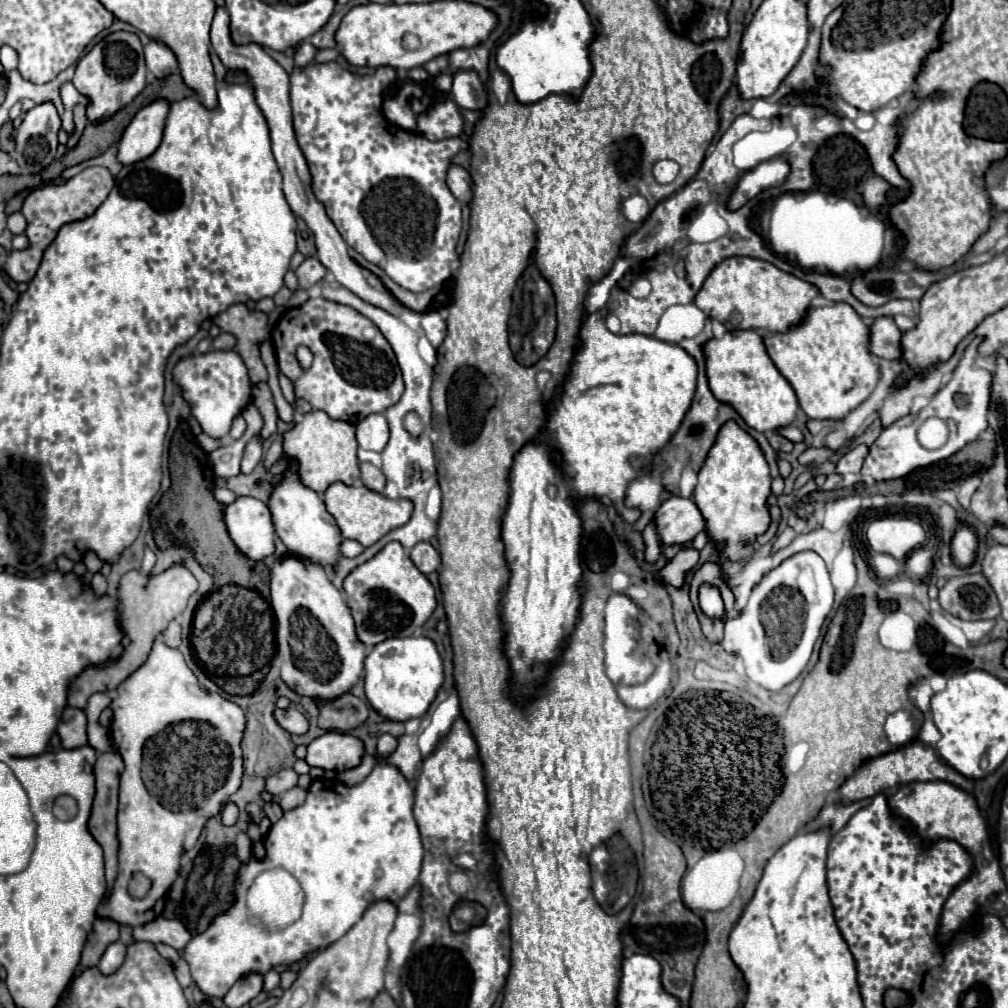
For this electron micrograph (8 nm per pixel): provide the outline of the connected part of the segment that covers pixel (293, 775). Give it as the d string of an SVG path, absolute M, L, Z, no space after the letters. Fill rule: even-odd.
M282 769L280 773L268 777L266 791L274 793L274 795L282 795L284 791L292 789L296 783L298 783L298 773L294 769Z

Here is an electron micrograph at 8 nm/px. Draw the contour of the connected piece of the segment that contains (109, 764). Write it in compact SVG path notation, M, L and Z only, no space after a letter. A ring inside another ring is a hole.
M116 751L100 753L98 761L94 765L96 775L96 795L92 803L92 813L88 819L88 831L90 835L100 843L104 849L104 861L106 861L106 883L112 885L116 879L116 865L118 865L118 827L116 827L116 813L118 813L118 779L124 771L124 761Z

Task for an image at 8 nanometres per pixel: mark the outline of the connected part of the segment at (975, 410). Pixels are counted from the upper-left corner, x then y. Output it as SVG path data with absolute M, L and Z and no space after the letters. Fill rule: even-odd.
M968 351L960 365L954 369L950 383L936 393L936 397L918 413L900 417L890 427L886 427L880 437L870 445L870 453L864 461L862 473L870 475L876 481L888 481L908 475L914 469L944 461L956 451L976 441L982 431L988 427L988 407L992 391L992 373L986 369L974 369L976 351ZM934 417L926 427L918 431L920 423ZM946 422L946 423L942 423ZM916 431L918 431L916 439Z

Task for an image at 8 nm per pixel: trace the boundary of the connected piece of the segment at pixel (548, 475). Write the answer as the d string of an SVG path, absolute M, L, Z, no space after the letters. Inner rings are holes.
M598 309L586 317L580 331L580 347L576 349L564 387L548 411L548 423L540 439L536 443L526 443L514 457L514 467L510 473L510 501L502 519L502 539L512 575L502 599L502 619L506 629L504 649L512 667L516 697L532 695L538 679L544 677L548 663L556 661L560 647L564 645L568 633L572 633L578 619L582 599L582 569L578 559L582 521L572 501L584 501L590 497L618 501L620 515L628 523L634 523L640 517L640 509L626 507L624 499L628 485L638 479L638 473L630 469L628 459L634 453L654 457L670 441L690 409L696 391L696 377L698 365L690 359L686 349L638 333L614 335L606 329L604 309ZM554 449L562 453L562 465L552 461ZM550 483L558 487L554 497L548 495Z

